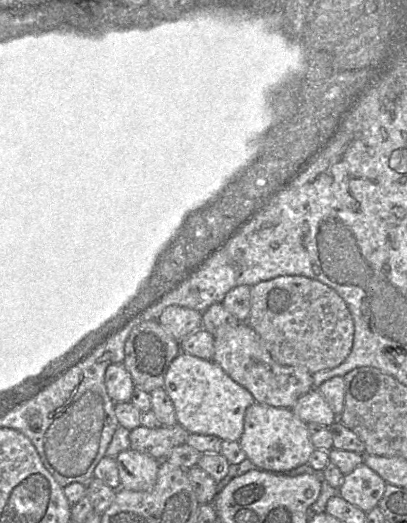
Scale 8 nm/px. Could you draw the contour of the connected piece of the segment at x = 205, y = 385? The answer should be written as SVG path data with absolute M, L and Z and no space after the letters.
M183 352L170 363L164 389L174 405L178 424L190 434L214 435L221 440L239 441L244 430L245 411L255 402L253 395L213 360Z

